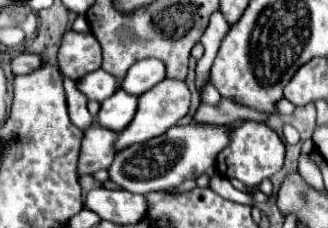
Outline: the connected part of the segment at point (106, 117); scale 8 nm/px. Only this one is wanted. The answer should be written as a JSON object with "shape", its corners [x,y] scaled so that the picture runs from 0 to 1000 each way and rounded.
{"shape":[[[366,386],[366,404],[354,404],[348,421],[335,421],[329,439],[311,447],[311,474],[305,474],[293,526],[305,544],[317,544],[317,561],[341,561],[348,579],[372,579],[402,535],[415,474],[421,474],[421,421],[384,412]]]}

